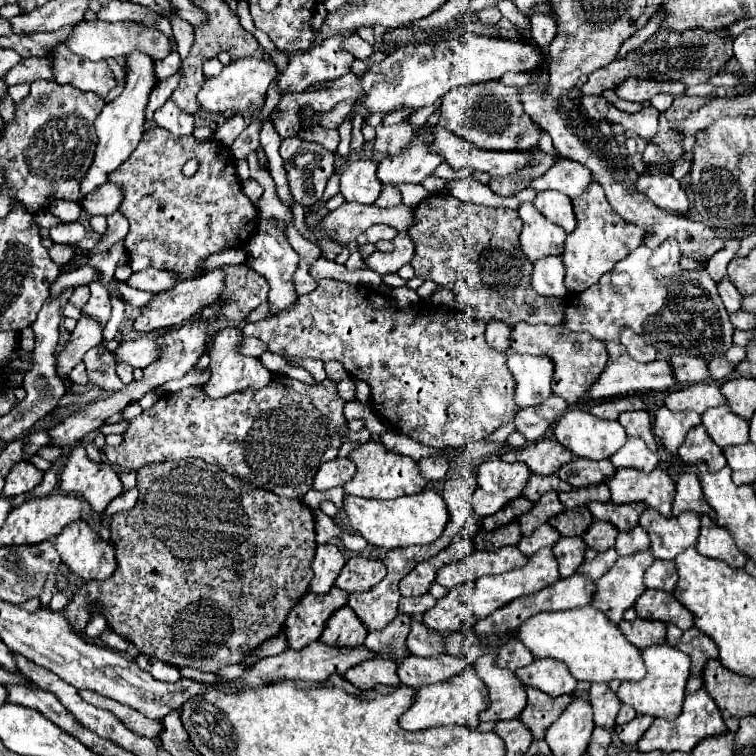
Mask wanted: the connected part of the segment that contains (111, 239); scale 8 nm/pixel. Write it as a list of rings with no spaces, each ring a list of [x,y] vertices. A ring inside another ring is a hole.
[[[114,212],[112,216],[108,216],[108,230],[102,234],[100,242],[92,248],[92,250],[84,250],[84,252],[78,252],[76,258],[72,260],[72,264],[78,268],[78,266],[84,266],[88,264],[88,260],[94,256],[94,254],[100,254],[100,252],[106,252],[110,250],[116,242],[124,240],[124,236],[128,234],[128,222],[126,218],[122,218],[120,212]],[[80,256],[84,256],[84,260],[80,260]]]

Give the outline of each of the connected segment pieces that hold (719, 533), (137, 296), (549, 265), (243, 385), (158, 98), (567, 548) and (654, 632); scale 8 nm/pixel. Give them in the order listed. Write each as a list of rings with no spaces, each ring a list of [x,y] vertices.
[[[706,514],[700,520],[702,520],[702,528],[700,528],[700,538],[698,538],[696,550],[702,556],[724,560],[732,568],[744,568],[748,558],[734,546],[734,540],[728,534],[728,530],[722,530],[720,526],[712,524],[710,516],[706,516]]]
[[[118,284],[116,290],[118,290],[118,294],[120,294],[120,298],[124,302],[128,302],[128,304],[132,304],[136,308],[142,308],[154,296],[154,294],[144,294],[140,290],[132,290],[132,286],[128,286],[128,284]]]
[[[560,256],[542,258],[534,264],[534,290],[540,296],[554,296],[564,298],[568,294],[564,286],[564,264]]]
[[[228,326],[222,332],[216,334],[214,338],[214,350],[210,350],[210,380],[202,386],[206,396],[210,398],[224,398],[228,394],[234,392],[242,392],[242,390],[260,390],[264,386],[268,386],[272,382],[272,372],[262,366],[260,360],[256,358],[238,358],[238,354],[234,354],[234,350],[238,348],[238,342],[242,338],[242,332]]]
[[[181,69],[176,74],[165,80],[158,82],[149,96],[149,101],[145,111],[146,122],[152,120],[154,112],[163,106],[177,88],[181,76]]]
[[[562,536],[552,550],[554,550],[554,556],[556,556],[558,566],[560,566],[560,576],[568,578],[568,576],[576,574],[578,566],[582,564],[586,544],[584,544],[582,538],[570,538],[570,536],[566,538],[566,536]]]
[[[622,620],[620,630],[624,632],[624,636],[640,650],[652,646],[652,644],[662,644],[666,642],[666,624],[658,622],[658,620],[634,620],[634,622],[626,622]]]

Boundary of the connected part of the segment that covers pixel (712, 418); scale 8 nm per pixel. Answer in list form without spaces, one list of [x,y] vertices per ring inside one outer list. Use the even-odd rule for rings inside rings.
[[[726,404],[706,410],[706,414],[702,414],[702,424],[714,444],[720,448],[748,442],[748,422],[732,414]]]

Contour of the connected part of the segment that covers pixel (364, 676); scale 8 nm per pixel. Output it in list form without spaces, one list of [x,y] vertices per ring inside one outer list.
[[[370,658],[370,660],[360,662],[358,666],[350,668],[344,674],[344,678],[362,692],[376,688],[378,684],[400,686],[400,678],[396,674],[396,668],[398,668],[398,664],[390,658]]]

